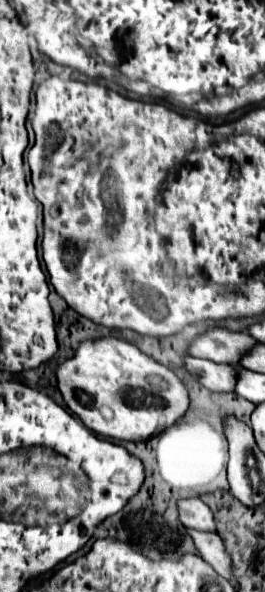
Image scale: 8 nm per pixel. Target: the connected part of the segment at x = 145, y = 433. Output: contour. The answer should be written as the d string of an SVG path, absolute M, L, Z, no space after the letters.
M116 337L80 343L76 355L58 369L58 389L88 429L120 441L146 441L186 415L188 389L168 367L146 357L138 347Z

